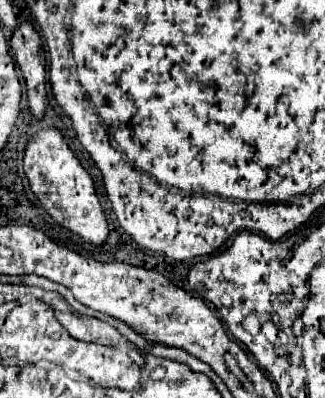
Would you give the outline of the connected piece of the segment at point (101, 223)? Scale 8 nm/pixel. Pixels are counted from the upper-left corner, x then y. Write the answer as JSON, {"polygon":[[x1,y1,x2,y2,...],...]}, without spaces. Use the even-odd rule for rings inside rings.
{"polygon":[[47,127,37,133,29,141,23,161,23,171,29,179,31,191,35,193,41,207,53,217,53,221,91,245,103,245,109,235,103,207,95,195,95,187,89,173,81,167,75,153,67,147,61,131,55,127]]}

